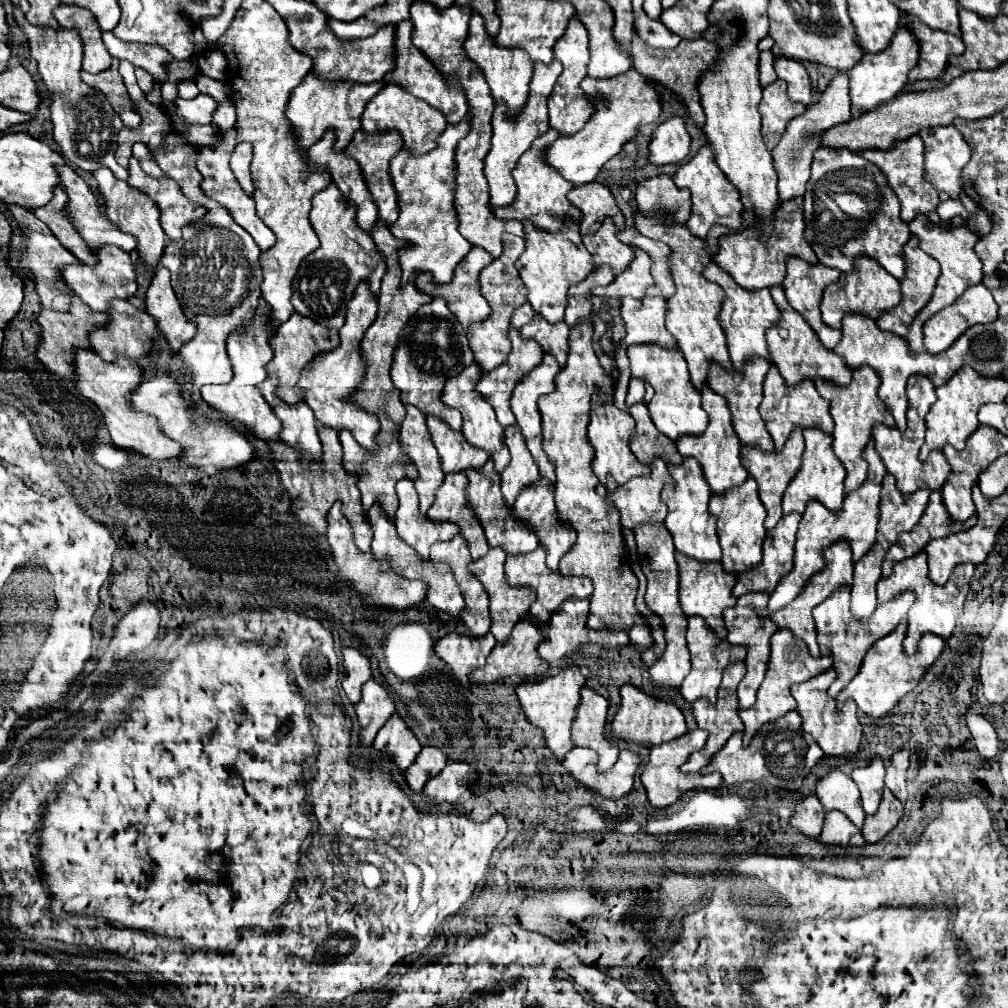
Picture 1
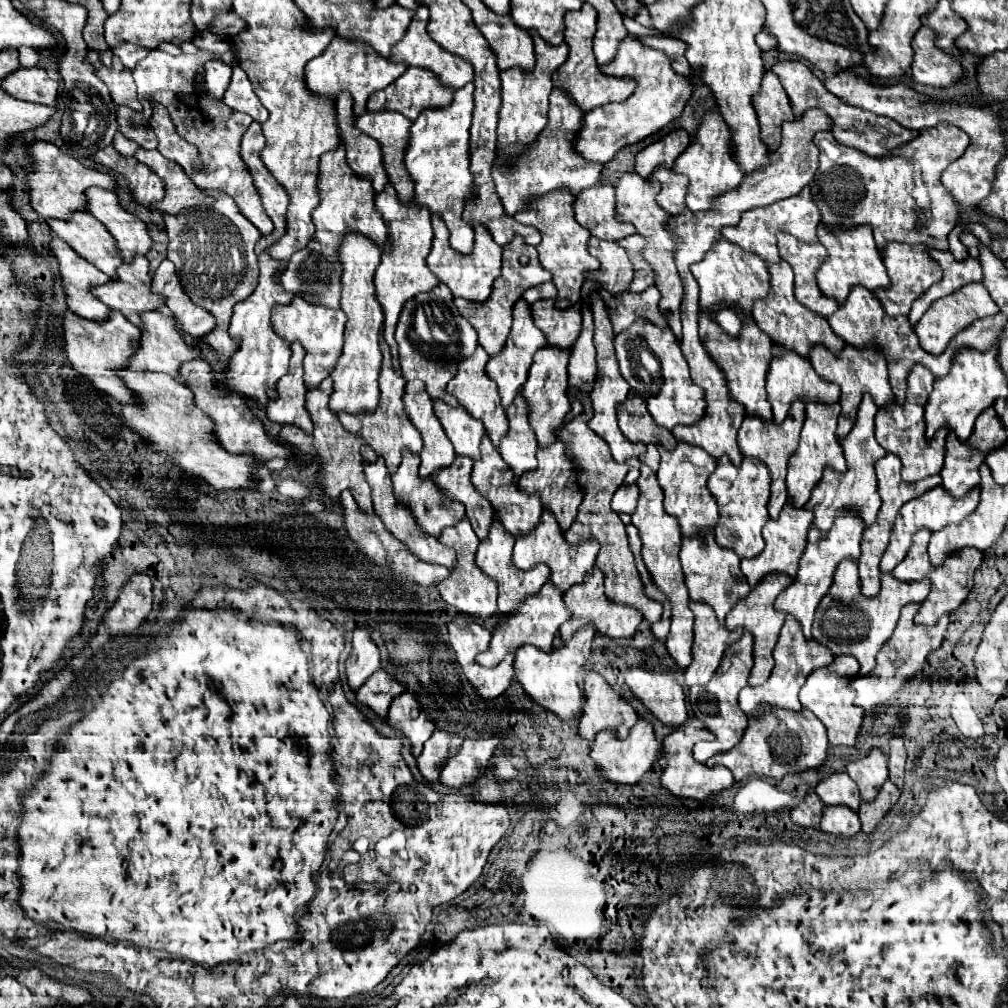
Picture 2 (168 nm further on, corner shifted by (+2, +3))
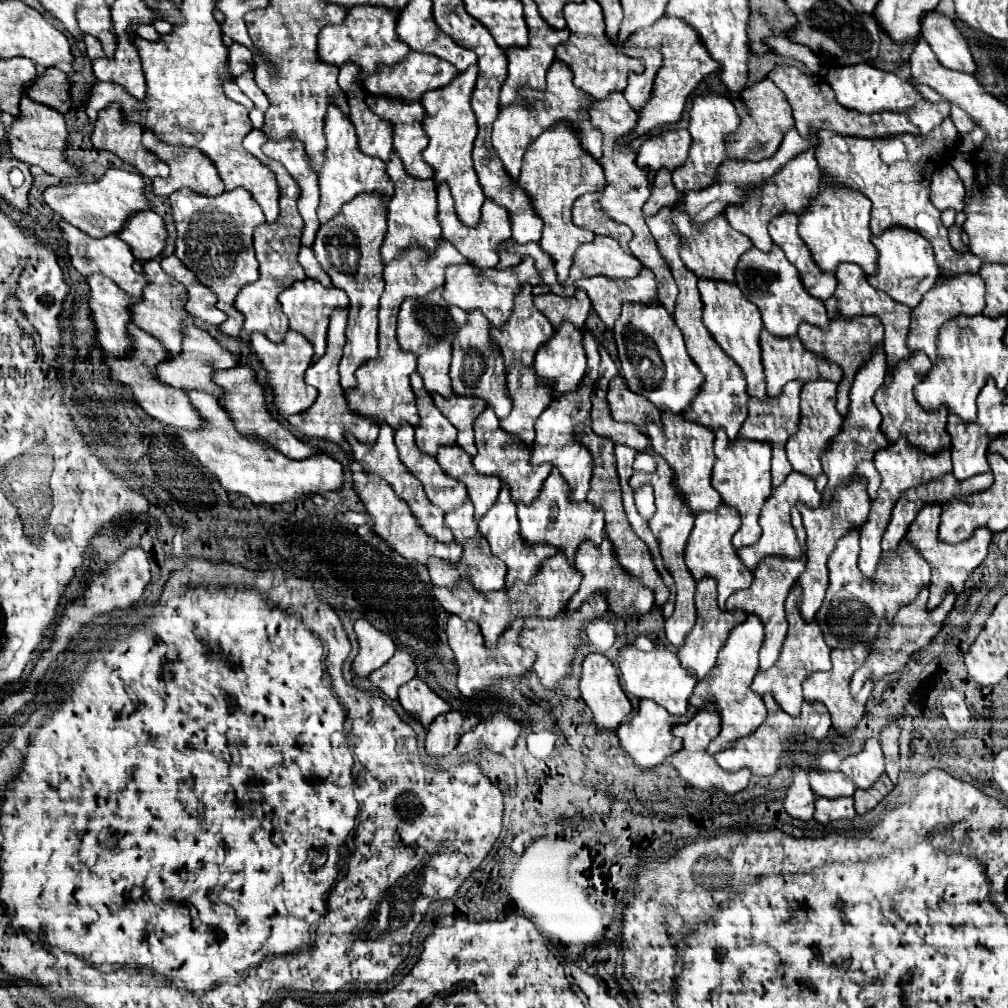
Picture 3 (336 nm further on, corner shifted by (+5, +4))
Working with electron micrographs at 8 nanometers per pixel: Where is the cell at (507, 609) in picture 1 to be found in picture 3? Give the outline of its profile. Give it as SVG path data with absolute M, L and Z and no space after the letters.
M506 483L502 485L494 507L480 519L478 525L480 525L480 533L486 537L486 541L490 545L492 555L496 555L498 559L502 559L508 565L506 587L510 587L516 579L528 579L530 581L536 575L542 561L556 553L556 547L548 545L548 543L536 543L536 547L524 547L524 539L520 539L520 525L516 519L516 503L512 503L512 497L510 497Z

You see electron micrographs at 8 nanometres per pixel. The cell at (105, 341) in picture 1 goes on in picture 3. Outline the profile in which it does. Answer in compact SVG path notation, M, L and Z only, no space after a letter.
M186 325L184 327L182 355L172 357L166 363L160 363L158 365L158 377L160 377L160 381L172 385L174 389L182 389L182 391L194 391L196 389L196 391L204 391L204 393L210 393L214 397L220 397L224 391L220 391L220 387L212 381L212 373L216 369L228 369L228 367L236 367L236 365L240 365L238 357L232 355L228 349L220 347L218 341L210 333L206 333L194 325Z

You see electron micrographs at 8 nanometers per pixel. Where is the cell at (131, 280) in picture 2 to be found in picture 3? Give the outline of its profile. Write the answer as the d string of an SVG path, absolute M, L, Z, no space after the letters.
M152 259L144 265L144 275L148 279L148 285L144 289L142 301L136 307L132 307L132 319L140 329L148 331L158 341L162 341L164 347L172 355L180 355L184 319L188 317L188 311L184 311L184 299L188 299L188 291L184 291L182 283L176 283L176 279L172 279L168 273L164 273L156 259Z

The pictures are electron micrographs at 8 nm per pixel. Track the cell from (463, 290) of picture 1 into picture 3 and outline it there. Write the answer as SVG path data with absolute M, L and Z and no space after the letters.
M438 187L438 219L442 225L442 237L448 239L466 259L470 259L470 263L478 269L492 269L498 263L498 251L496 247L510 239L510 223L508 223L508 211L504 211L504 207L492 203L492 199L486 199L486 203L482 205L482 217L480 223L476 227L464 227L464 223L460 223L460 219L456 219L456 209L452 203L452 195L448 191L448 187Z

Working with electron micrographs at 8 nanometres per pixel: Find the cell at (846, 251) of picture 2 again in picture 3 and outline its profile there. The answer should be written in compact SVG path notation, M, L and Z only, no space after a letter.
M820 173L820 189L816 199L812 199L798 215L798 233L810 247L814 261L822 269L836 269L838 263L850 261L860 265L868 275L876 271L876 249L870 241L870 199L860 195L860 191L848 191L848 187L836 187L836 183L824 181Z

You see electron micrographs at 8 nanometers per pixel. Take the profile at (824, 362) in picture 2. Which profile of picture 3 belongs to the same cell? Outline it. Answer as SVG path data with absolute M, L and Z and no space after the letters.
M864 315L860 319L830 319L830 325L828 325L828 331L820 331L818 327L812 327L810 323L800 323L800 331L798 331L798 337L802 339L802 343L816 355L828 359L828 361L834 361L842 367L844 371L844 377L842 381L838 383L838 411L842 415L846 415L848 411L848 391L852 387L852 381L854 381L854 375L856 371L864 365L864 361L870 357L870 349L876 347L882 339L884 339L884 327L880 323L880 319L876 319L874 315Z

